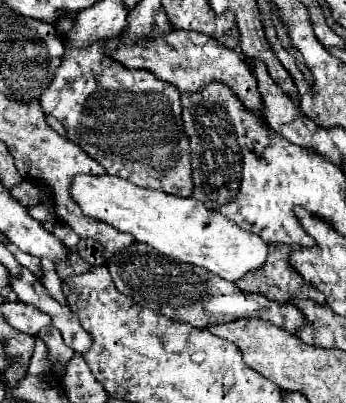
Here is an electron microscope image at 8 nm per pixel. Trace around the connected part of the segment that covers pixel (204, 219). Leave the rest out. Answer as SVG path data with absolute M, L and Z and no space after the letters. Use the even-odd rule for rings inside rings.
M76 175L72 195L86 215L106 221L118 231L132 233L140 243L154 247L170 259L204 267L232 283L240 281L246 273L258 271L268 259L268 243L260 235L252 235L236 223L230 223L230 219L204 207L194 197L182 199L164 191L140 189L126 179L110 175Z

